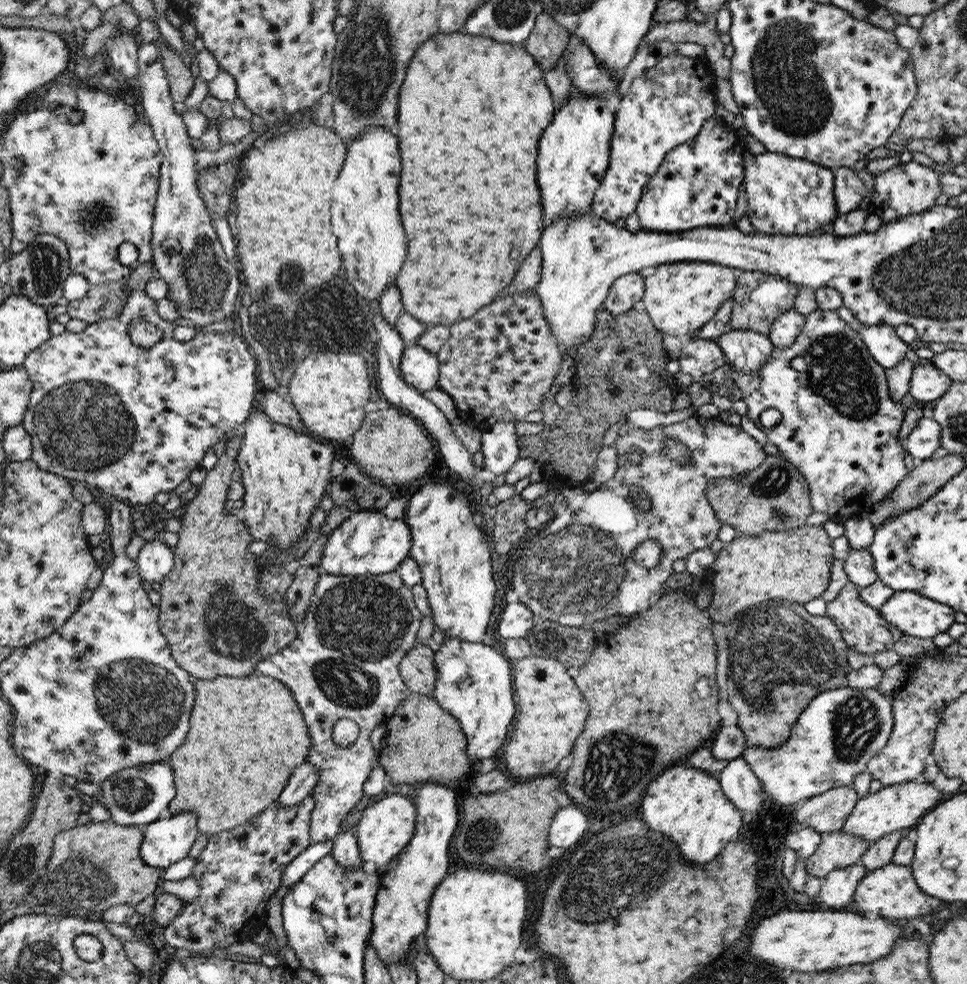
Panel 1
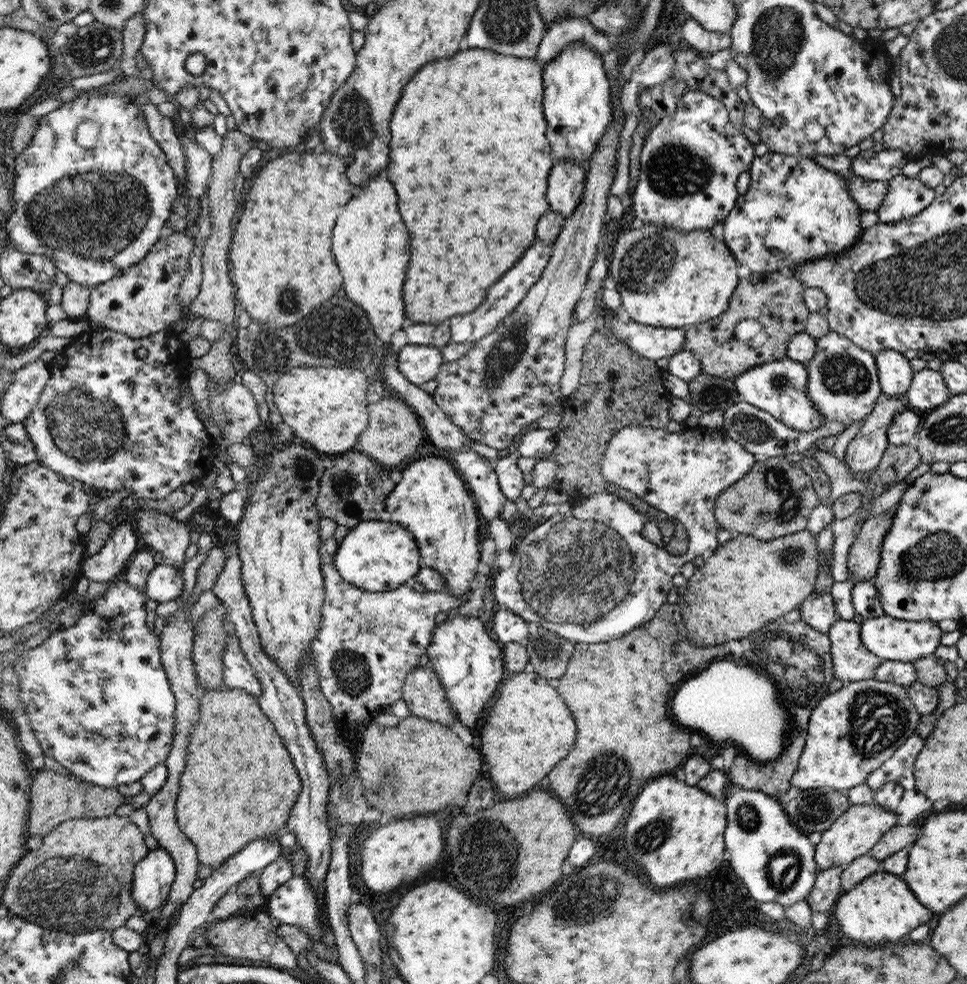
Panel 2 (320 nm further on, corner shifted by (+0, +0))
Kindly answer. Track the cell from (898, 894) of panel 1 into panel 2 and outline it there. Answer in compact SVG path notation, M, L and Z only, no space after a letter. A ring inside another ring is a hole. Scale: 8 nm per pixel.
M881 869L867 876L850 891L843 892L836 902L834 913L846 938L854 944L864 942L870 946L901 942L917 926L932 920L933 915L932 910L924 908L916 900L902 876Z

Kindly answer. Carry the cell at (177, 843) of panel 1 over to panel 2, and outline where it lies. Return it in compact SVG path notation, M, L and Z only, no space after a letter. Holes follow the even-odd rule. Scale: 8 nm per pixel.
M165 847L152 850L135 870L134 898L146 912L163 908L173 893L177 881L177 862Z

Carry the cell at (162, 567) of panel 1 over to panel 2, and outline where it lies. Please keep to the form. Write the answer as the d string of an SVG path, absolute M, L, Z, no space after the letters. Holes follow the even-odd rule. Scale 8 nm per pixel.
M167 562L158 565L158 568L150 575L148 584L148 596L158 603L180 599L186 588L182 571Z

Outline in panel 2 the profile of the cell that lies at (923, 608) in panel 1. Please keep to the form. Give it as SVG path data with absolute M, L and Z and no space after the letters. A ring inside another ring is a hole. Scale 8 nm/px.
M887 614L878 618L859 619L861 623L861 639L872 654L883 660L898 660L900 662L914 662L928 657L941 645L941 636L944 632L938 627L938 622L931 620L910 621L898 620Z

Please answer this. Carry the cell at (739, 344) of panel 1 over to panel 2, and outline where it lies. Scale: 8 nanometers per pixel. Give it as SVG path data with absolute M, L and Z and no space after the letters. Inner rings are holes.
M788 357L766 362L748 369L740 377L736 377L734 382L741 400L771 414L794 430L812 432L824 423L815 402L807 393L809 370L805 363Z

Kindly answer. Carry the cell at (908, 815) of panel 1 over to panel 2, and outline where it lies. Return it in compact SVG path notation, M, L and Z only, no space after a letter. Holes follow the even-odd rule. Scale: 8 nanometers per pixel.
M852 804L839 816L828 830L822 831L822 838L817 846L817 870L828 870L835 866L847 866L862 855L873 850L885 833L896 826L898 815L895 811L884 810L877 804Z

